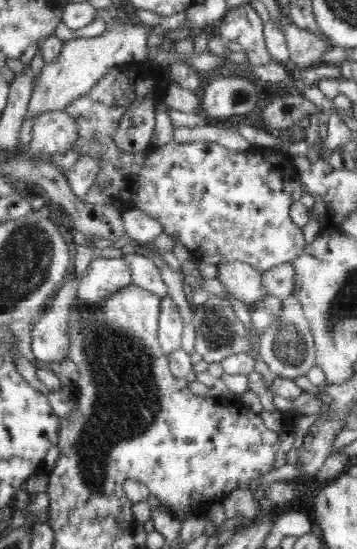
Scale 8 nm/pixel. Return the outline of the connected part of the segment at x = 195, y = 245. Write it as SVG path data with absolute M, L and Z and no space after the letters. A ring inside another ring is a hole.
M145 61L116 64L106 72L95 88L63 110L76 119L78 140L72 142L70 150L80 151L80 156L88 155L100 161L100 174L94 178L92 187L100 187L102 193L110 195L113 202L138 208L162 223L164 233L177 243L188 248L198 262L226 264L245 262L258 272L266 272L277 264L294 260L307 247L309 231L299 227L290 218L290 206L300 200L305 192L293 163L293 157L263 146L250 146L243 152L235 152L215 142L166 142L160 148L147 148L142 152L124 152L113 141L113 132L119 125L121 116L134 103L153 100L161 103L170 79L163 77L159 65L146 65Z

